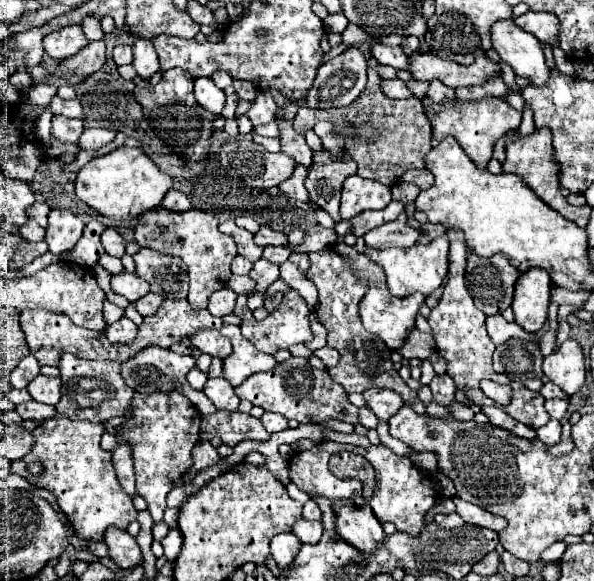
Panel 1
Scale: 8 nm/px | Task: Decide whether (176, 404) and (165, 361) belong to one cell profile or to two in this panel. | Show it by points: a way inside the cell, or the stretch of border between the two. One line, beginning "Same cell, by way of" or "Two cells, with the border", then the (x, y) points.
Two cells, with the border (135, 393), (150, 395), (163, 392), (163, 395), (171, 395), (172, 392), (180, 389), (183, 395), (201, 412), (201, 415)

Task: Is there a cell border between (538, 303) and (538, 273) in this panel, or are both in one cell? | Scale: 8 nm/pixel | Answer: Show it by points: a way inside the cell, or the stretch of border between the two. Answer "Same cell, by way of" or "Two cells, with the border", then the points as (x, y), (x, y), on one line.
Same cell, by way of (531, 288)

